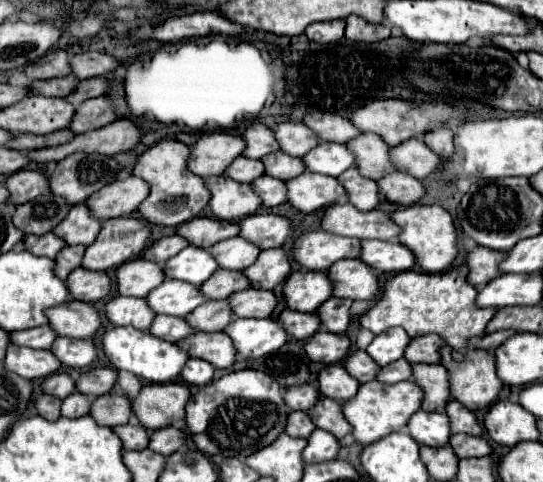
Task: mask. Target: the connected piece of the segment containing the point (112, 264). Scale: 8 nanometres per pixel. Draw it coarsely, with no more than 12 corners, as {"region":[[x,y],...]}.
{"region":[[108,219],[82,267],[118,269],[152,245],[148,221]]}

